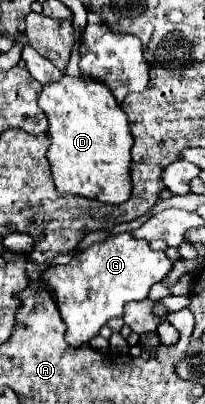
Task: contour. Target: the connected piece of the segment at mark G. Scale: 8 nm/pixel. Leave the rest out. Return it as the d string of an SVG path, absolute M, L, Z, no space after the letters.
M124 232L76 254L66 266L50 266L42 274L42 280L56 296L58 310L68 326L66 342L78 348L98 336L110 318L122 316L126 302L148 298L150 288L170 270L172 262L164 252L154 252L146 240L134 240L132 234Z

